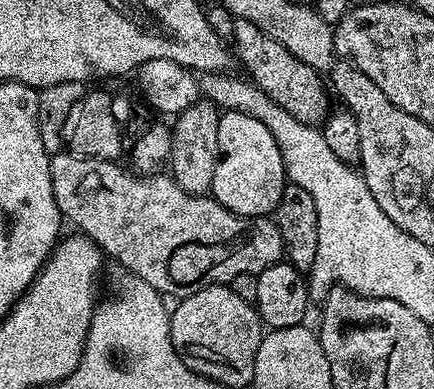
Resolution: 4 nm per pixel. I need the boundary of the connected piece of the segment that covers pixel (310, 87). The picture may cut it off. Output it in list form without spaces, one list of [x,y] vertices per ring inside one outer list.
[[[236,19],[230,44],[238,64],[248,71],[245,72],[247,79],[270,94],[270,98],[274,98],[274,102],[278,102],[282,110],[290,110],[290,114],[294,114],[294,118],[298,118],[298,122],[303,124],[323,125],[330,111],[330,92],[321,73],[306,66],[306,62],[294,58],[294,54],[290,54],[290,50],[286,50],[282,42],[270,38],[270,34],[258,30],[258,26],[254,26],[254,22],[249,20]]]

